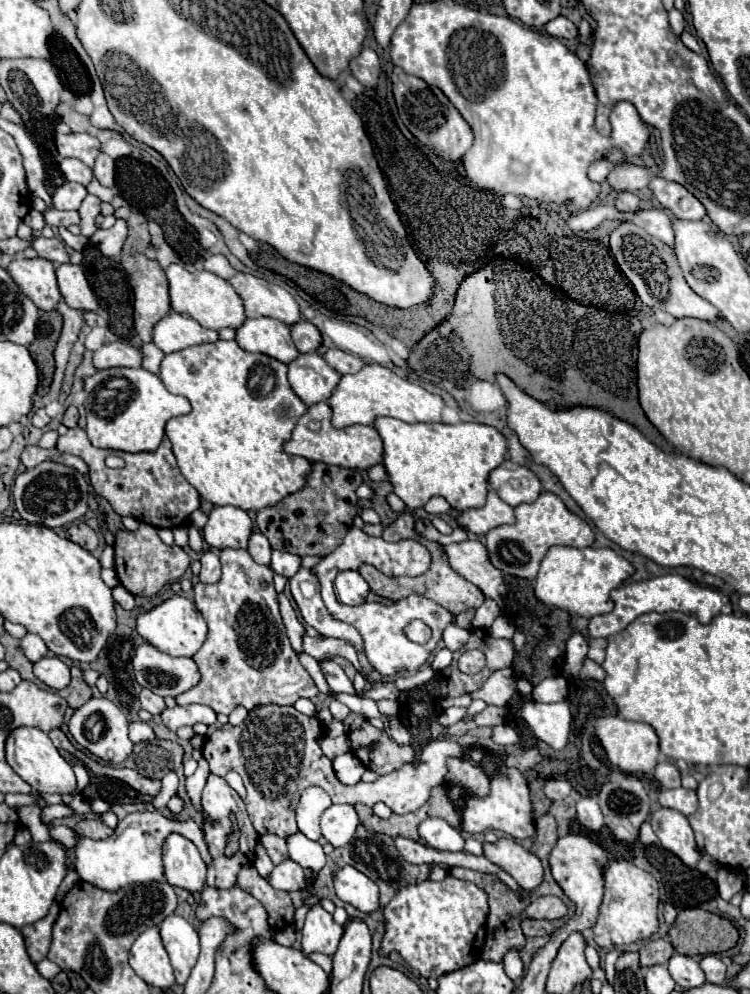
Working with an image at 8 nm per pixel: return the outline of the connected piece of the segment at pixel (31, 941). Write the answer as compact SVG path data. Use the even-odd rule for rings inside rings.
M55 902L45 918L41 918L35 924L29 924L29 926L21 928L21 934L25 938L25 946L27 946L27 954L29 954L31 962L35 962L35 964L41 962L49 952L51 928L53 928L53 924L57 920L57 912L59 912L59 904Z

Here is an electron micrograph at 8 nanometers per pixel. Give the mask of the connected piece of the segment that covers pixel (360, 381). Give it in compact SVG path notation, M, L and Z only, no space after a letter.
M365 364L357 374L341 376L327 404L333 410L331 424L335 428L347 428L353 424L373 424L377 416L391 416L403 422L441 422L443 400L425 388L399 378L393 370L379 364Z

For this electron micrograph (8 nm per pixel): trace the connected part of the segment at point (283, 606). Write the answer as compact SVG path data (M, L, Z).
M279 594L279 610L281 610L281 618L283 618L283 624L285 624L285 628L287 628L287 636L289 636L289 640L291 640L291 646L293 646L297 652L301 652L301 650L303 650L301 638L303 638L303 634L305 634L305 628L303 628L303 624L297 620L295 610L293 610L293 606L291 606L291 602L287 600L285 594Z

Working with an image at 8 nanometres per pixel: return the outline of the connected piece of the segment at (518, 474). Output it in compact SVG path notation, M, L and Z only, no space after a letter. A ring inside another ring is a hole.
M497 466L489 474L489 486L509 506L519 506L523 502L535 502L537 496L541 494L539 478L525 466L519 466L515 470Z

